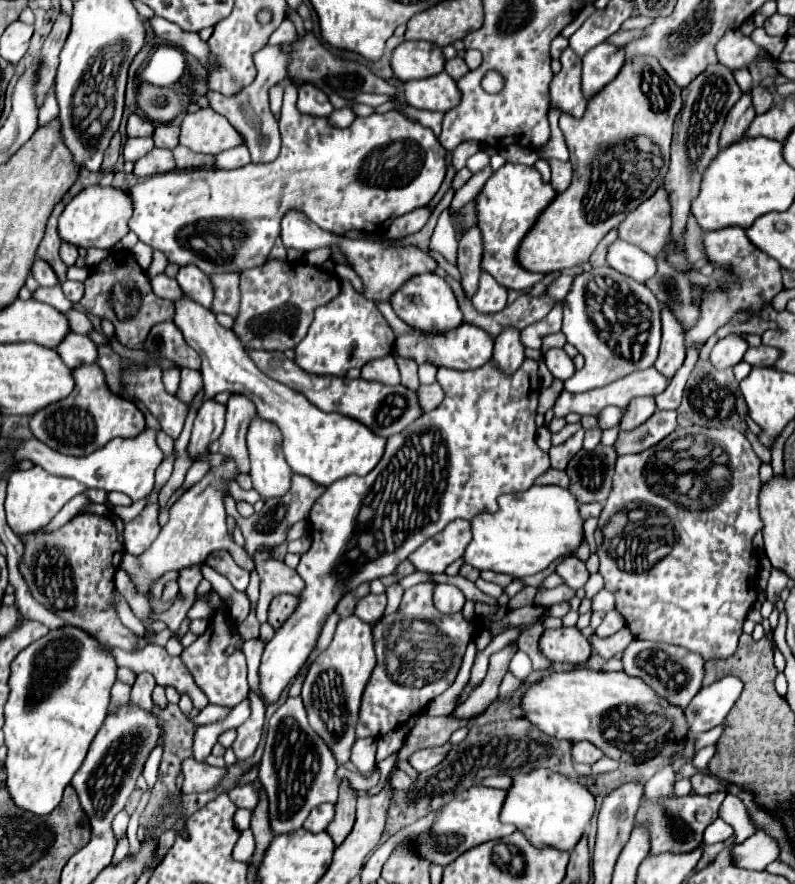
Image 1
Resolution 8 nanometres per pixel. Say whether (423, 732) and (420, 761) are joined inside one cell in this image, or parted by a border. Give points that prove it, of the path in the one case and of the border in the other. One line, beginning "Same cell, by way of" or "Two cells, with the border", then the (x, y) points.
Two cells, with the border (408, 761), (410, 754), (413, 754), (418, 750), (427, 747), (441, 746), (442, 744), (449, 743)

